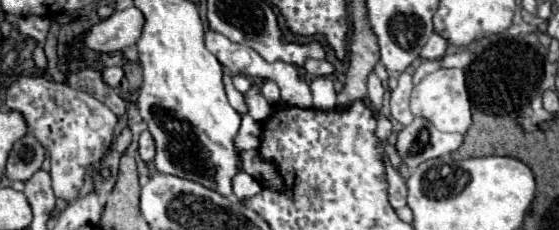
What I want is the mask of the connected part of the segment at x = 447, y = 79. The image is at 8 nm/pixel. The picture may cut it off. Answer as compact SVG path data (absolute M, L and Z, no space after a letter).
M437 70L427 74L411 92L411 112L443 132L465 134L471 126L471 104L463 70Z

